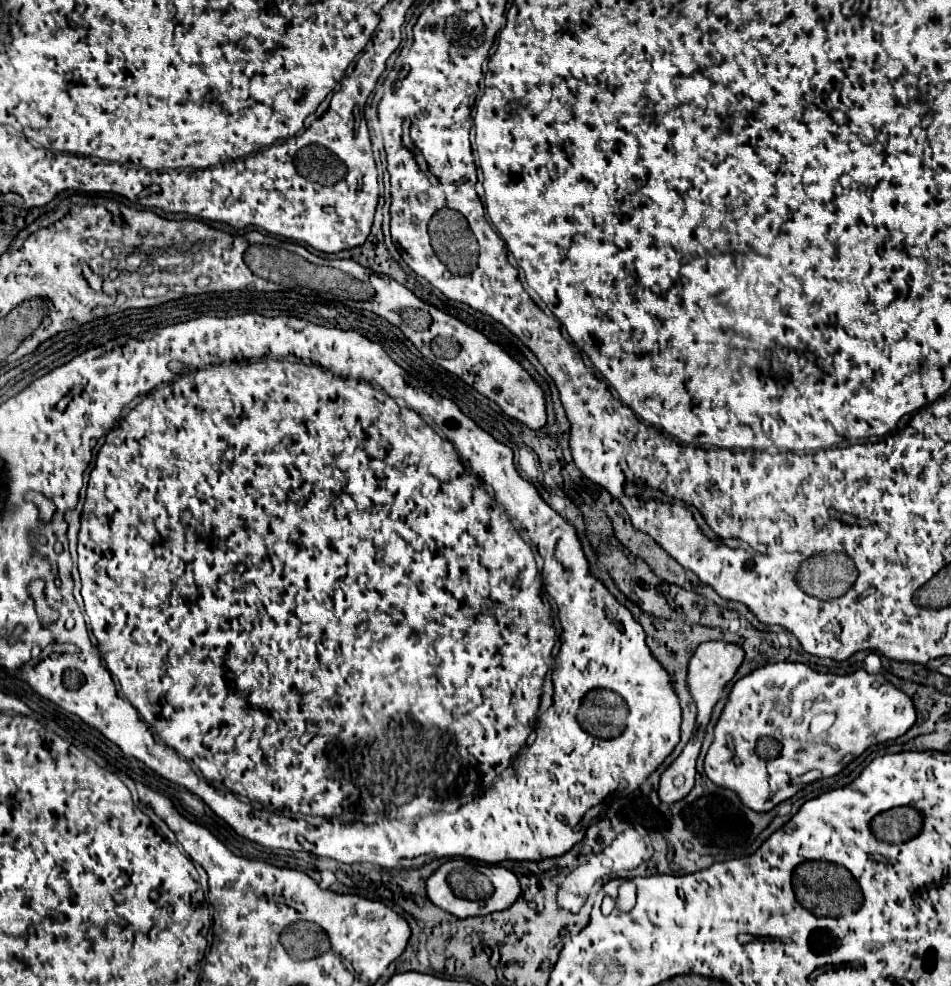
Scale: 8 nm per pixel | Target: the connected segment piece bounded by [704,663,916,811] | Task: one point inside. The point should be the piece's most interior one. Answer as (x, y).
(777, 702)

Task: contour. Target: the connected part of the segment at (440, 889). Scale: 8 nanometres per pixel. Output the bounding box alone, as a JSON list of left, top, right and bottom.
[426,859,520,919]

